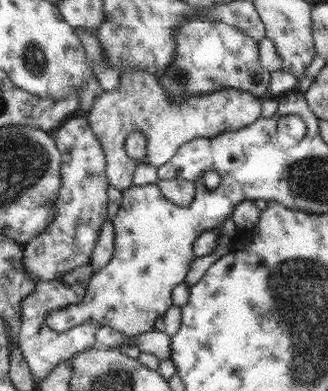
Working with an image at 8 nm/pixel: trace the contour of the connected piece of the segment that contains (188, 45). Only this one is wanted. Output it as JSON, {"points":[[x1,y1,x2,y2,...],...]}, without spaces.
{"points":[[200,16,190,17,176,27,175,39,177,55,174,64,166,72,157,73,157,79,170,92,175,103,181,103,192,94,206,94,230,87,246,90,259,99,268,97,271,73,260,66,257,43,240,29]]}

